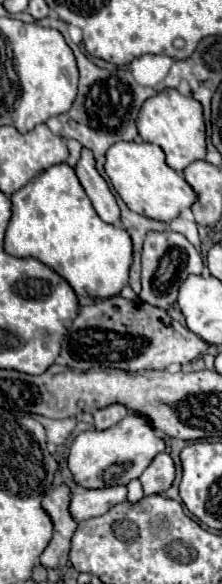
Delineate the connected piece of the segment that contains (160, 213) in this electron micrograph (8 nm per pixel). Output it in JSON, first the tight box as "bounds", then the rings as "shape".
{"bounds":[106,142,196,222],"shape":[[[148,142],[114,144],[106,152],[106,174],[110,176],[110,182],[114,184],[116,192],[132,212],[160,222],[172,222],[174,218],[180,216],[182,210],[190,208],[196,202],[196,192],[192,190],[192,186],[184,180],[182,174],[174,172],[164,162],[164,150],[156,144]]]}

